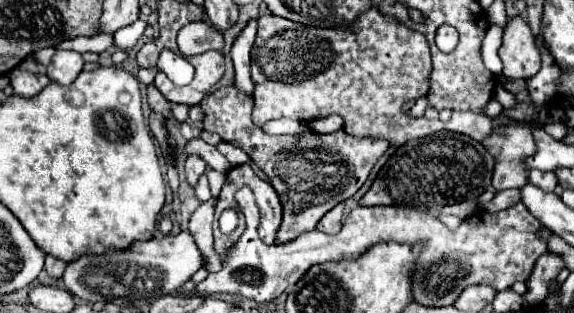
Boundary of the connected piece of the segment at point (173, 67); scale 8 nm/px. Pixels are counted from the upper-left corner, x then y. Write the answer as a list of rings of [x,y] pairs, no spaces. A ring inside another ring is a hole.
[[[164,50],[160,54],[160,60],[158,60],[158,70],[164,72],[174,84],[178,86],[186,86],[192,82],[194,78],[194,68],[192,64],[188,64],[188,60],[184,56],[178,56],[170,50]]]

